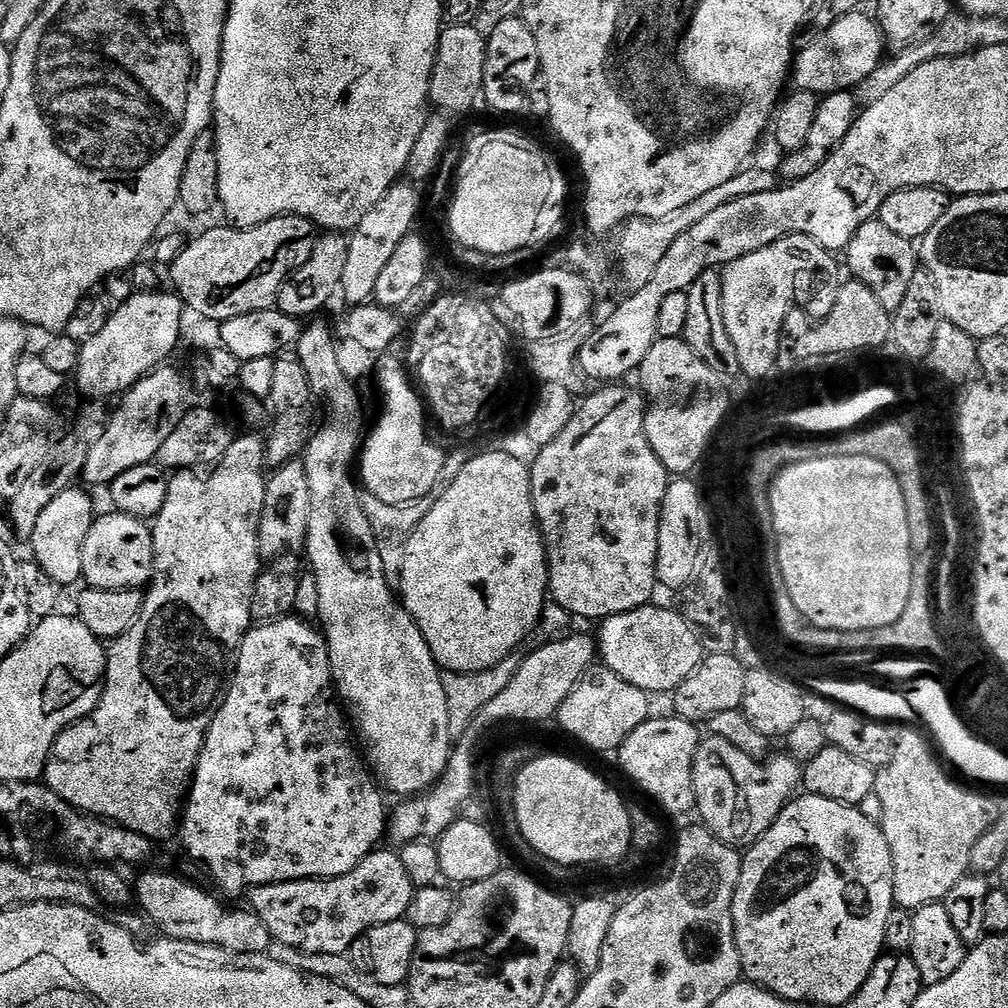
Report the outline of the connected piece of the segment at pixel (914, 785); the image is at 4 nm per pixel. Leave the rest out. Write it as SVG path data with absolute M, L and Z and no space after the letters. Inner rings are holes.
M916 752L916 756L902 756L896 753L900 760L892 759L885 768L879 769L876 774L876 793L879 801L882 802L882 816L879 822L881 828L884 829L884 837L890 846L890 858L894 866L894 904L897 909L908 908L915 910L924 907L927 904L939 904L946 898L946 894L950 894L950 889L954 886L954 882L958 882L958 878L969 875L970 854L974 851L974 842L978 842L978 838L982 838L982 834L988 829L989 824L996 821L998 815L998 807L992 800L987 800L984 796L979 796L976 792L967 792L964 788L959 788L942 769L936 765L937 757L933 753L924 756L924 752Z

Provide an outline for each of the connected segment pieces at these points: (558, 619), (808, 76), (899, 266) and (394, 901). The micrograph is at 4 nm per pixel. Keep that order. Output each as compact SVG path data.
M555 602L545 603L540 615L540 621L536 624L536 629L532 631L528 642L529 645L527 643L519 644L502 662L498 662L481 672L443 673L446 706L448 707L448 725L450 726L450 735L452 735L453 741L459 742L465 739L467 732L464 731L471 726L472 720L474 724L474 721L486 706L486 702L498 698L498 694L502 694L502 690L506 690L506 686L510 686L510 678L514 678L514 674L518 674L522 662L526 662L530 648L531 651L537 652L542 650L542 646L561 639L569 631L568 623L573 623L573 620L573 616L562 606L558 606Z
M857 10L832 20L829 25L813 44L808 44L801 52L799 49L795 53L790 76L794 84L796 80L797 89L811 89L812 76L828 76L829 89L856 90L885 59L884 35L879 24L869 13L867 16L864 10Z
M879 218L867 220L850 238L846 249L848 268L851 279L862 282L862 286L870 286L870 290L878 297L878 302L886 306L888 312L896 312L906 299L906 290L918 270L918 248L913 241L894 234L887 226L882 226Z
M377 850L345 876L333 876L331 880L287 880L285 884L264 884L251 889L250 908L266 922L266 930L270 930L275 943L294 946L310 954L344 954L369 928L405 919L413 891L410 874L406 874L399 855L395 851Z

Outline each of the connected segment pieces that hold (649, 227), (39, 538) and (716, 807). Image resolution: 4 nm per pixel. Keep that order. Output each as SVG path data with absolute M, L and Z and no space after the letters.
M747 167L735 176L729 182L724 182L717 189L710 190L702 197L696 198L690 206L686 206L680 212L676 213L667 220L629 220L623 225L617 233L620 240L621 256L624 257L622 262L622 274L618 284L619 295L628 295L637 293L646 286L647 282L654 276L654 271L658 268L658 263L662 262L663 255L670 250L671 244L690 230L693 226L698 226L703 219L711 213L718 210L721 206L726 206L728 202L734 202L737 198L744 198L749 194L758 194L772 192L778 186L778 176L775 171L768 171L764 168Z
M73 486L58 494L58 498L54 498L54 502L42 510L30 541L31 559L58 586L79 585L82 580L82 546L86 542L86 534L90 534L94 519L92 500L83 490L83 487Z
M812 719L798 722L786 738L786 744L797 761L776 754L767 762L760 763L742 754L728 741L708 738L701 743L694 758L695 811L700 812L704 819L701 820L703 827L710 829L723 844L755 844L797 795L802 784L802 766L808 764L810 758L822 754L828 744L823 723Z

